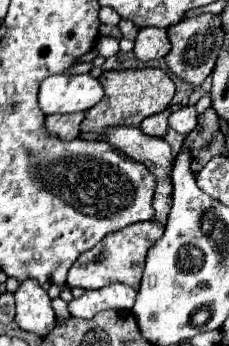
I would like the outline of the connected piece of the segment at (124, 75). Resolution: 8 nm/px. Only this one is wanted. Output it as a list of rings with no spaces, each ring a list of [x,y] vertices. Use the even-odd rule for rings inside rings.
[[[138,68],[138,70],[108,70],[100,76],[104,84],[104,100],[88,110],[82,132],[104,132],[112,126],[140,126],[140,122],[152,114],[166,110],[174,96],[174,82],[160,68]]]

